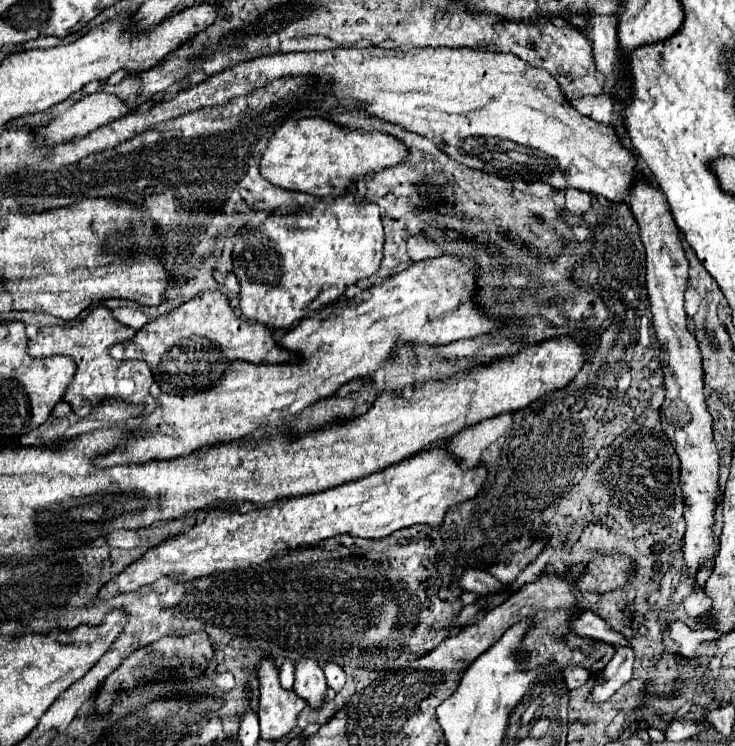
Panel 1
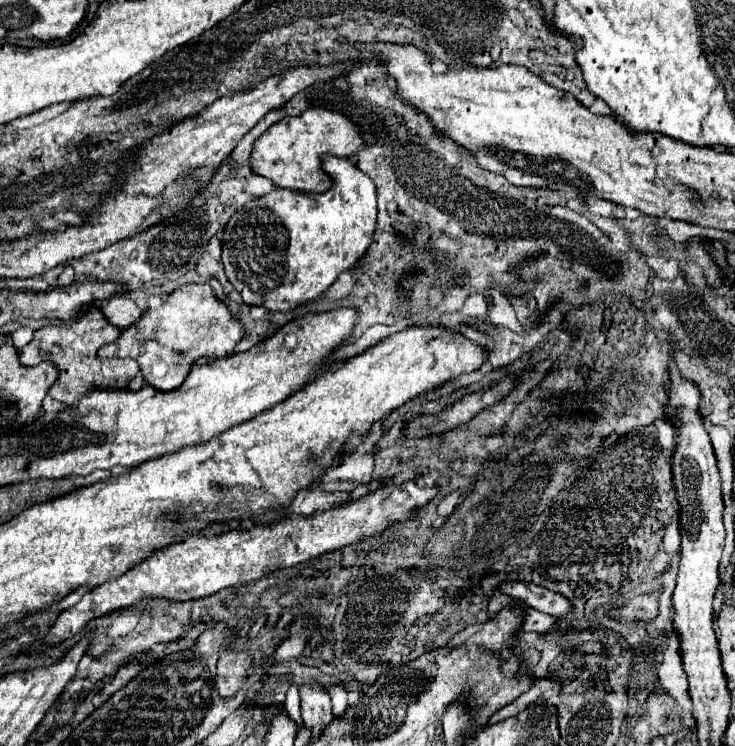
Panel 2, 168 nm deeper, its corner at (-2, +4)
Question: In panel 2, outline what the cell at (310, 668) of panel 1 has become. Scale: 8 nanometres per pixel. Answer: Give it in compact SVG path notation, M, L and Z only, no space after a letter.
M319 685L301 687L301 717L305 727L309 729L313 729L315 725L325 729L333 721L331 699L323 687Z

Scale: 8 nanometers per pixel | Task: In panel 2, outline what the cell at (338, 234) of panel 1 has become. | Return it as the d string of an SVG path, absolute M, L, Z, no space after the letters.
M323 155L321 167L333 179L329 191L299 193L289 189L273 189L271 193L239 207L225 225L221 261L225 265L227 279L241 293L247 305L261 305L273 313L291 311L301 303L325 293L337 281L339 273L355 267L367 253L377 223L375 183L347 157Z

